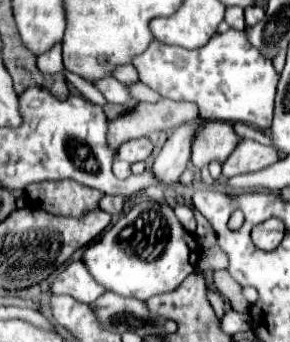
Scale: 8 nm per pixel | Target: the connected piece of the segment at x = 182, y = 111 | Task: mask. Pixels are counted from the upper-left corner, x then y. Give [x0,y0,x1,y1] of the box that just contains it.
[108,99,198,147]

